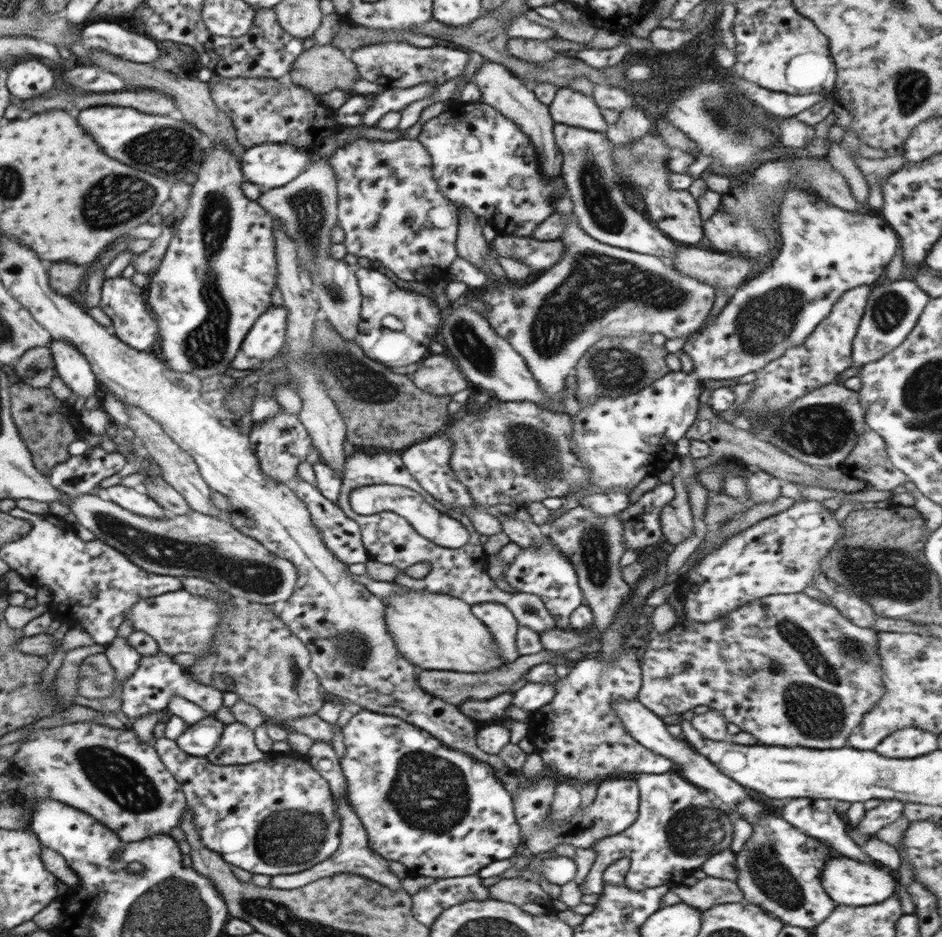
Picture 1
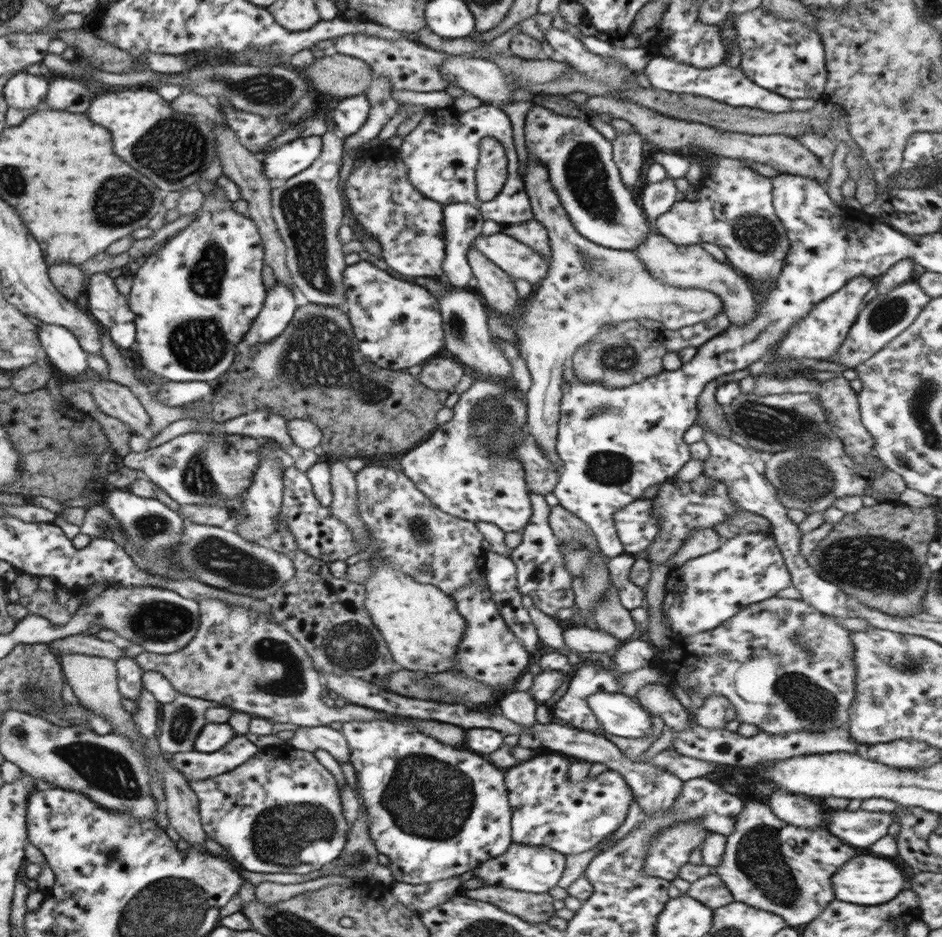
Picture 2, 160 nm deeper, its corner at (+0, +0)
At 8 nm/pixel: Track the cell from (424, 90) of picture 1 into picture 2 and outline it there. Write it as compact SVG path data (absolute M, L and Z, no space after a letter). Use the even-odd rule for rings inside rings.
M365 94L342 99L336 106L333 116L336 133L344 142L352 134L356 134L366 124L370 114L370 101Z

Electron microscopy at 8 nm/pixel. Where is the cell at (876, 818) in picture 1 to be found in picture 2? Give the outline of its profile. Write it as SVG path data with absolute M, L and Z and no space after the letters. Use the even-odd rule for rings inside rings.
M833 809L825 816L825 826L847 845L868 848L889 834L889 826L896 813L870 812L862 809L848 811Z

